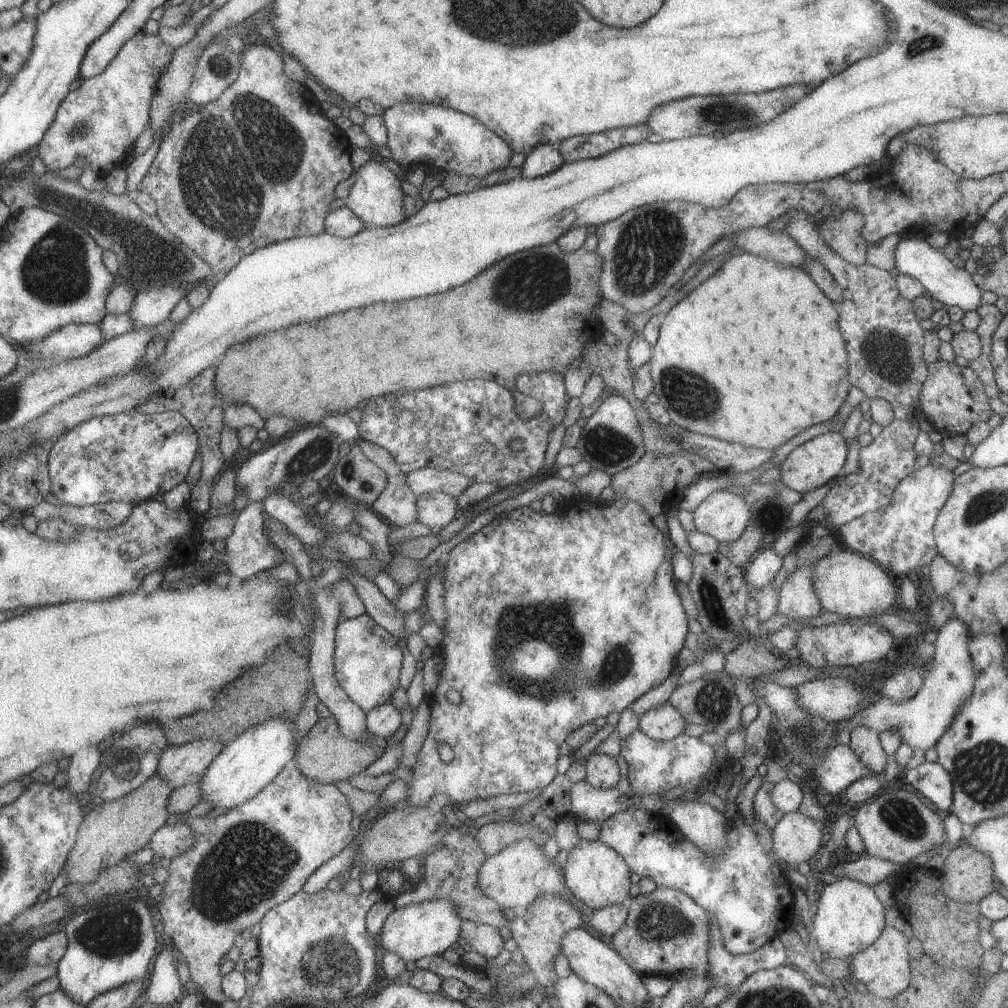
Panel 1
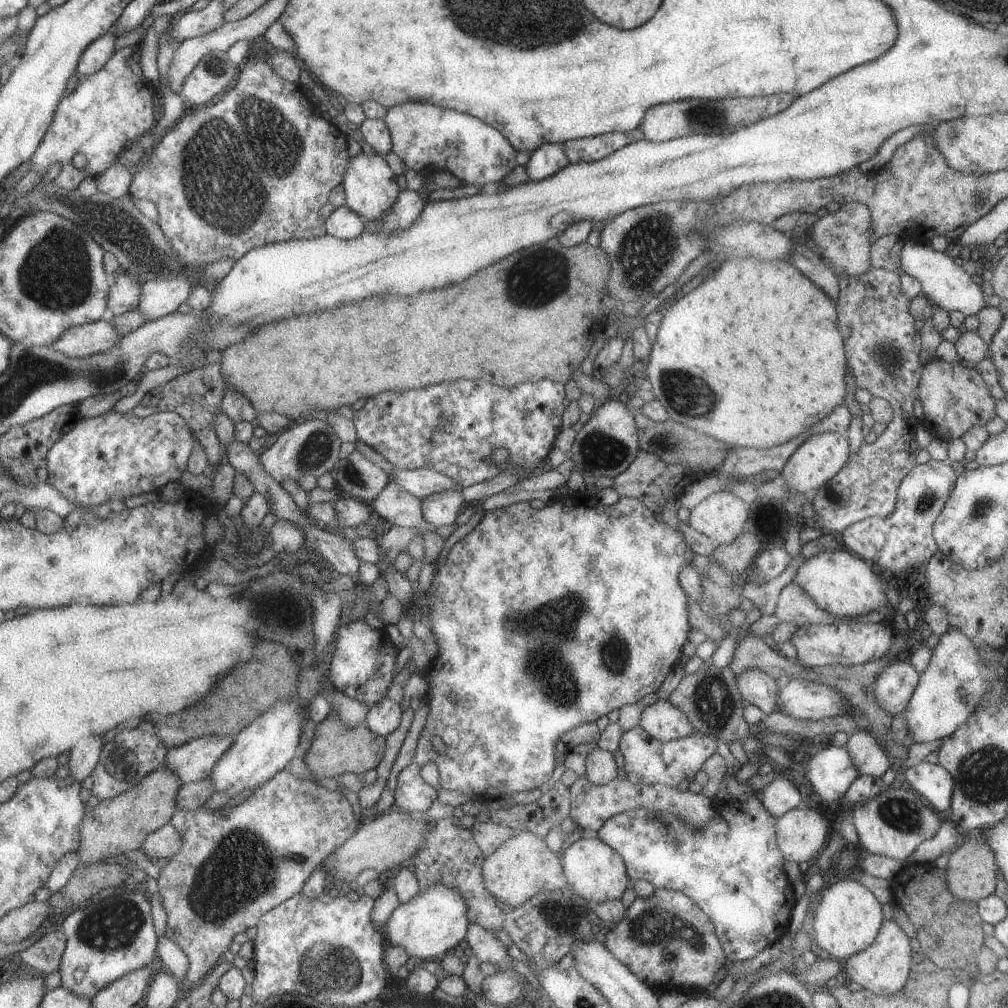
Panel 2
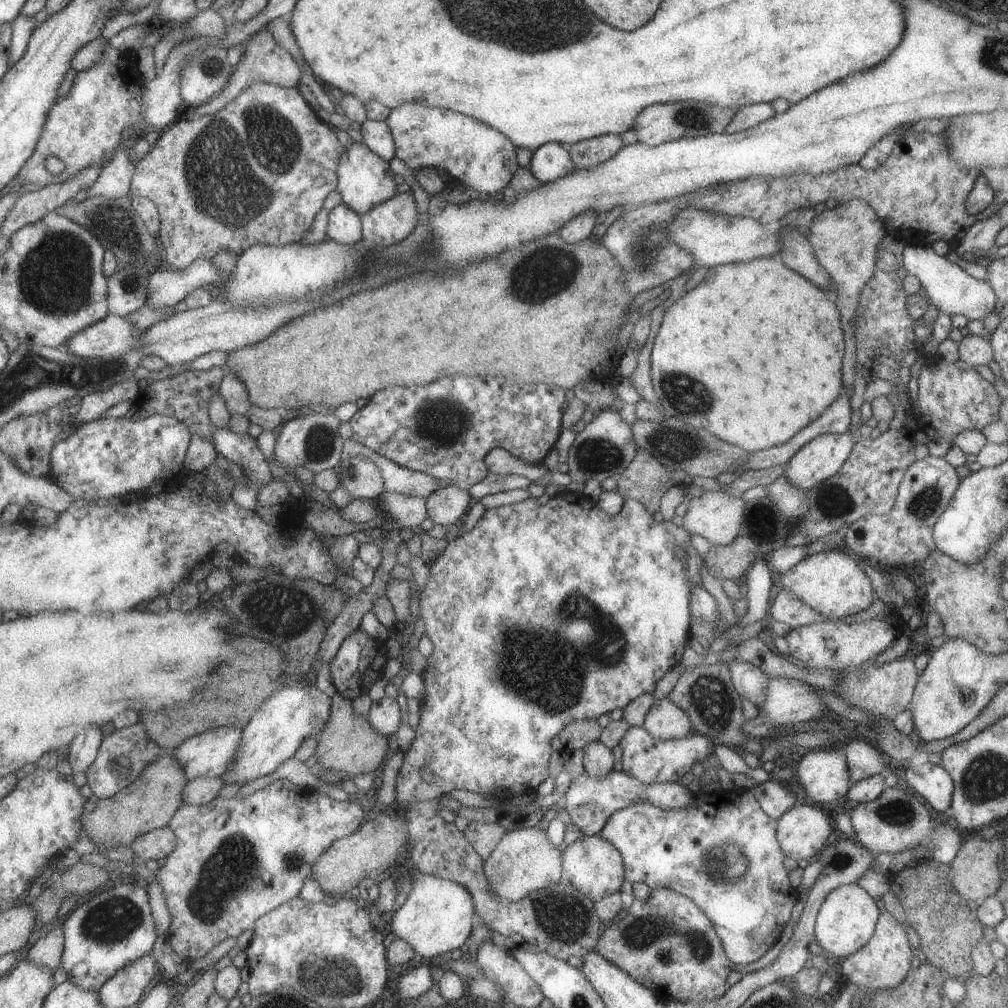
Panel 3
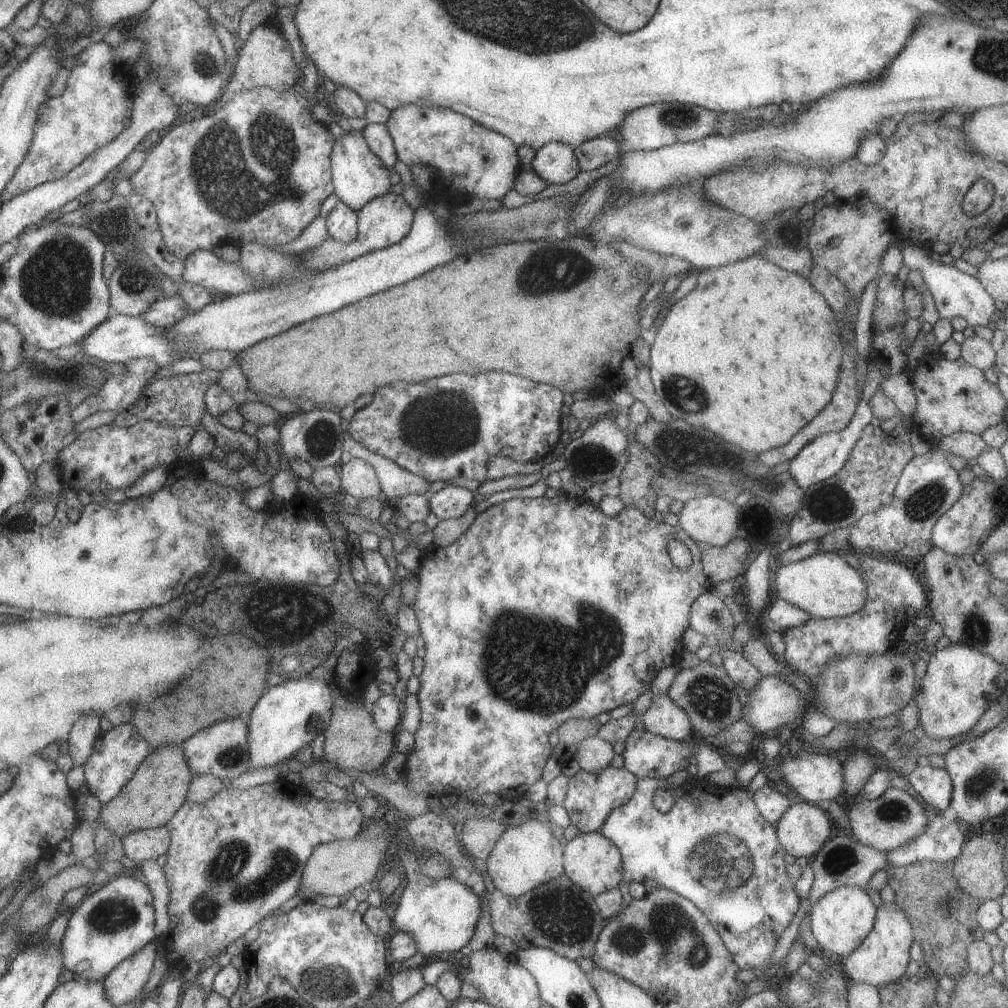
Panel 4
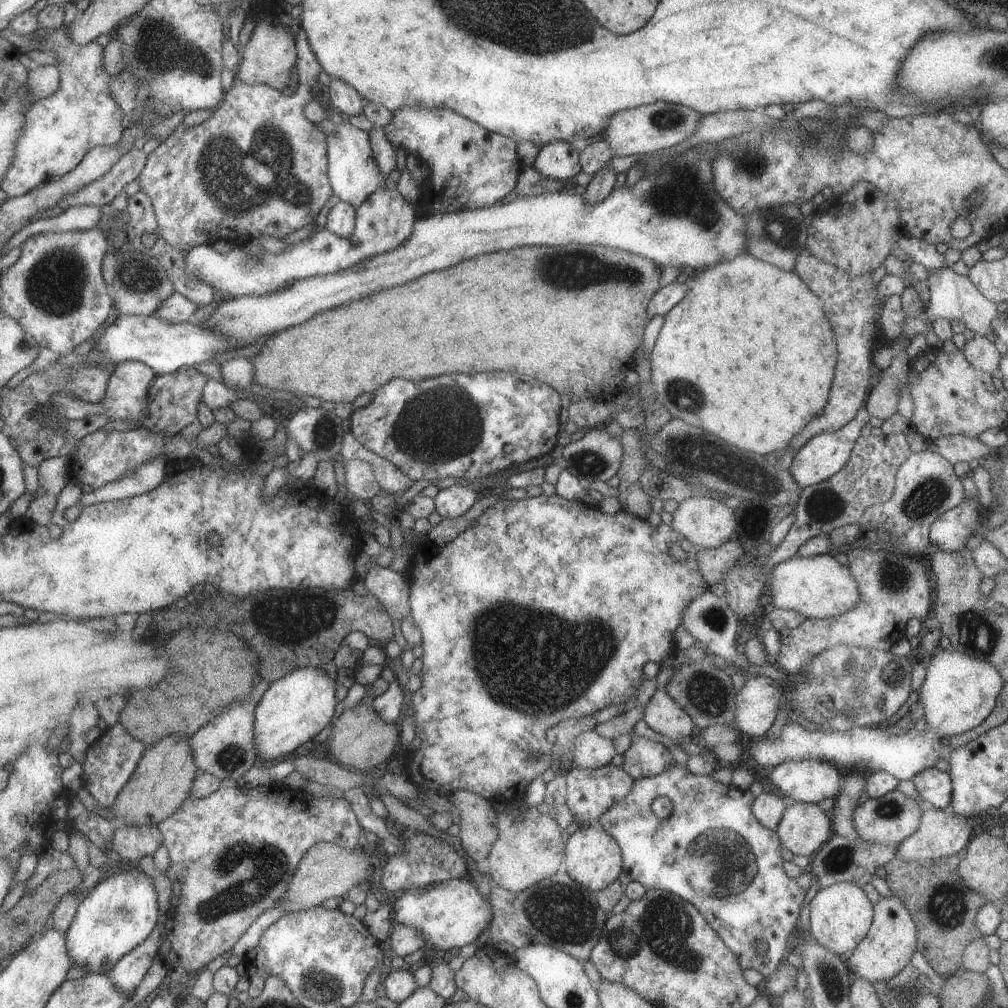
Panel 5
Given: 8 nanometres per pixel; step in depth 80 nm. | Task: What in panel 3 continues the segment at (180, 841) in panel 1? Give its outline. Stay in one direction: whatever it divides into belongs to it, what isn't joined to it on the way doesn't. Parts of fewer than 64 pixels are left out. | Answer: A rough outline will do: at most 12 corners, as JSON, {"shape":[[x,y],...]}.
{"shape":[[165,825],[139,835],[129,848],[139,860],[156,861],[174,849]]}

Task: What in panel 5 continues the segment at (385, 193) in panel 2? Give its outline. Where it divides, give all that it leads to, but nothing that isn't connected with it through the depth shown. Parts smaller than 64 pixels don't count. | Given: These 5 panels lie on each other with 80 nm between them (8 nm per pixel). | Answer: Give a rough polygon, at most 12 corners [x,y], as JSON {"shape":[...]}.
{"shape":[[368,134],[326,136],[332,194],[356,209],[385,180]]}

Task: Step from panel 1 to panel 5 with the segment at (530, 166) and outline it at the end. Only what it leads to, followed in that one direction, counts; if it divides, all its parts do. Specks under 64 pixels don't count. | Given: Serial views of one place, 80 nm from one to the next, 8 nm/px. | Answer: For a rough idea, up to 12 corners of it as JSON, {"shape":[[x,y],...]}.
{"shape":[[568,142],[540,146],[532,167],[566,182],[580,171]]}

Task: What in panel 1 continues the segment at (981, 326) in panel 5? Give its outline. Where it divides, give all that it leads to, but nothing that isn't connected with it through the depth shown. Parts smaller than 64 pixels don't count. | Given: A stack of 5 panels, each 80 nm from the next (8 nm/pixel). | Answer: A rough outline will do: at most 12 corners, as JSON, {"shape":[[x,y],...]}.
{"shape":[[899,239],[894,266],[931,300],[965,311],[982,290],[926,239]]}

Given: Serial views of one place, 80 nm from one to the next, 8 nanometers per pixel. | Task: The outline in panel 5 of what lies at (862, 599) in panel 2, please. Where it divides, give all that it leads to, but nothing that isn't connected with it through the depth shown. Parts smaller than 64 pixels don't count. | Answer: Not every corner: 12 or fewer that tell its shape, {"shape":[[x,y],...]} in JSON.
{"shape":[[828,551],[769,574],[774,607],[806,619],[850,611],[851,571]]}

